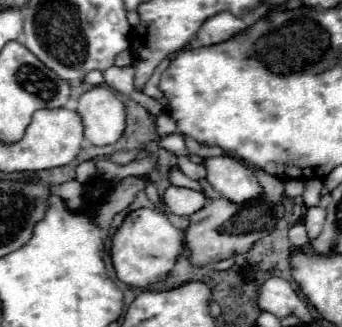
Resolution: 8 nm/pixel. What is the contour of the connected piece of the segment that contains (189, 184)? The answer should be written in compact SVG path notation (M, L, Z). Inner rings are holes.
M173 166L173 168L169 170L169 182L171 182L173 186L183 186L183 188L195 188L195 190L201 190L201 184L195 182L195 180L189 180L189 178L181 172L179 166Z

